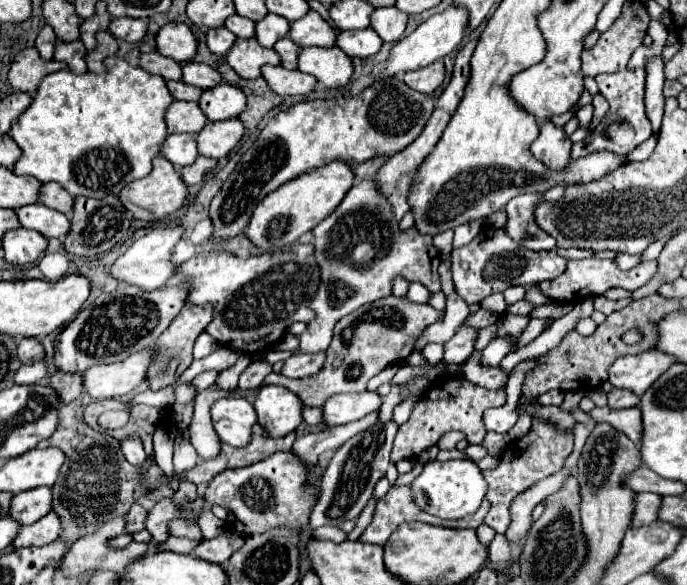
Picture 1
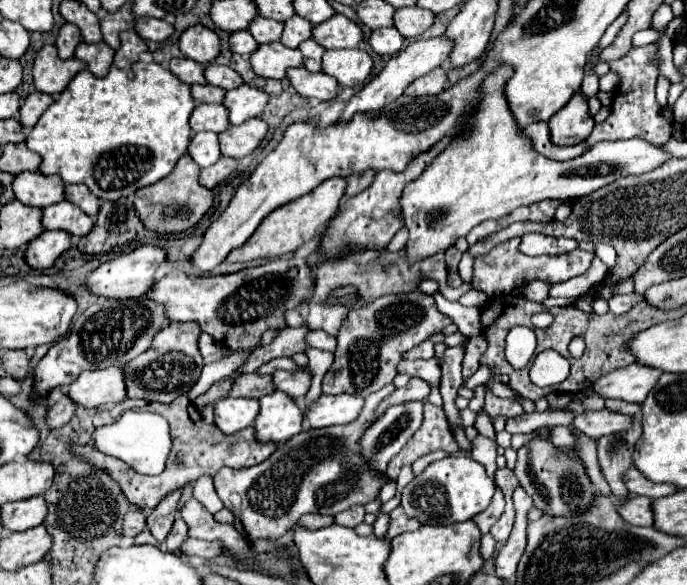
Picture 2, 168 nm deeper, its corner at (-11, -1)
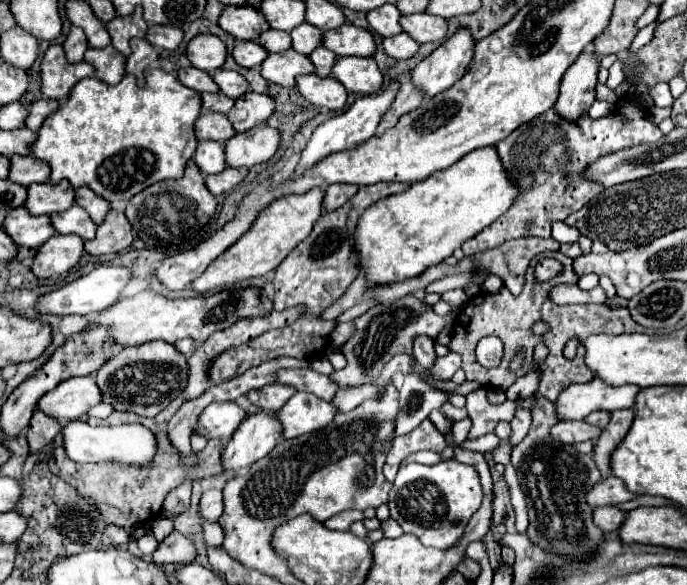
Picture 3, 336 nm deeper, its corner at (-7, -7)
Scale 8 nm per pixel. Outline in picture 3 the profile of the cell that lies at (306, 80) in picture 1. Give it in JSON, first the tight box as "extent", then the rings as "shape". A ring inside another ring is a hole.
{"extent":[296,73,348,111],"shape":[[[312,73],[312,75],[300,75],[296,81],[300,93],[316,107],[328,107],[336,111],[346,105],[348,93],[338,79],[318,77]]]}

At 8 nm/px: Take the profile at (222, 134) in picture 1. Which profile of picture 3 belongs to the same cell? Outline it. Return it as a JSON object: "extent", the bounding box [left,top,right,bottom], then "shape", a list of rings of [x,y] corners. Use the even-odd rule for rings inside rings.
{"extent":[224,125,280,167],"shape":[[[268,125],[254,127],[252,131],[244,131],[234,135],[224,143],[226,161],[230,167],[254,167],[258,163],[274,157],[280,145],[280,133],[276,133]]]}

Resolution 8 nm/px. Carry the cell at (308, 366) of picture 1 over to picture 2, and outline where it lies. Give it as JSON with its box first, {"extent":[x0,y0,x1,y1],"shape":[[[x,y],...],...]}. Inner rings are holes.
{"extent":[274,369,312,401],"shape":[[[298,369],[298,371],[276,371],[274,373],[274,385],[280,391],[286,391],[292,399],[302,401],[302,397],[308,393],[312,383],[312,371],[306,369]]]}

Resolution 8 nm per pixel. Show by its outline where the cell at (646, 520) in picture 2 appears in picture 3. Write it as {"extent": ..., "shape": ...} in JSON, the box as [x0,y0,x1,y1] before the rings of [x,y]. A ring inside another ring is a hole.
{"extent":[592,507,626,533],"shape":[[[598,507],[592,511],[592,521],[596,523],[596,527],[602,533],[616,531],[622,525],[624,517],[626,517],[626,513],[620,511],[618,507]]]}

